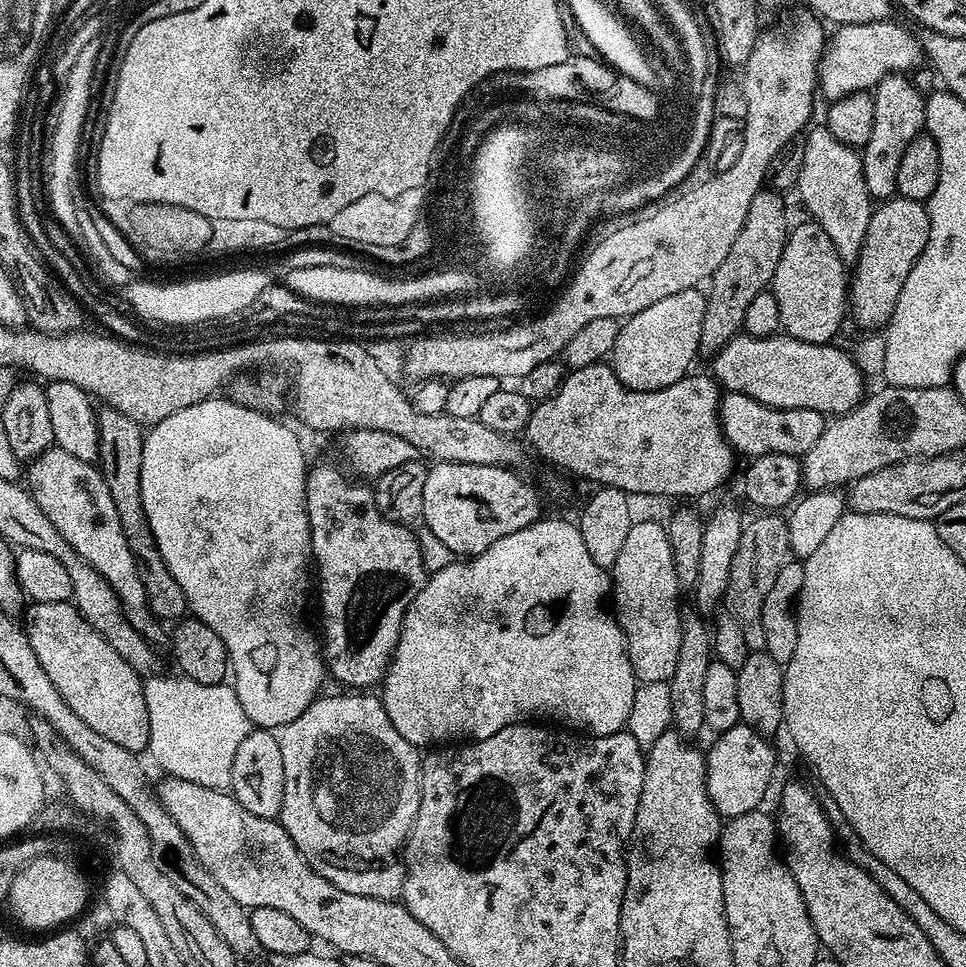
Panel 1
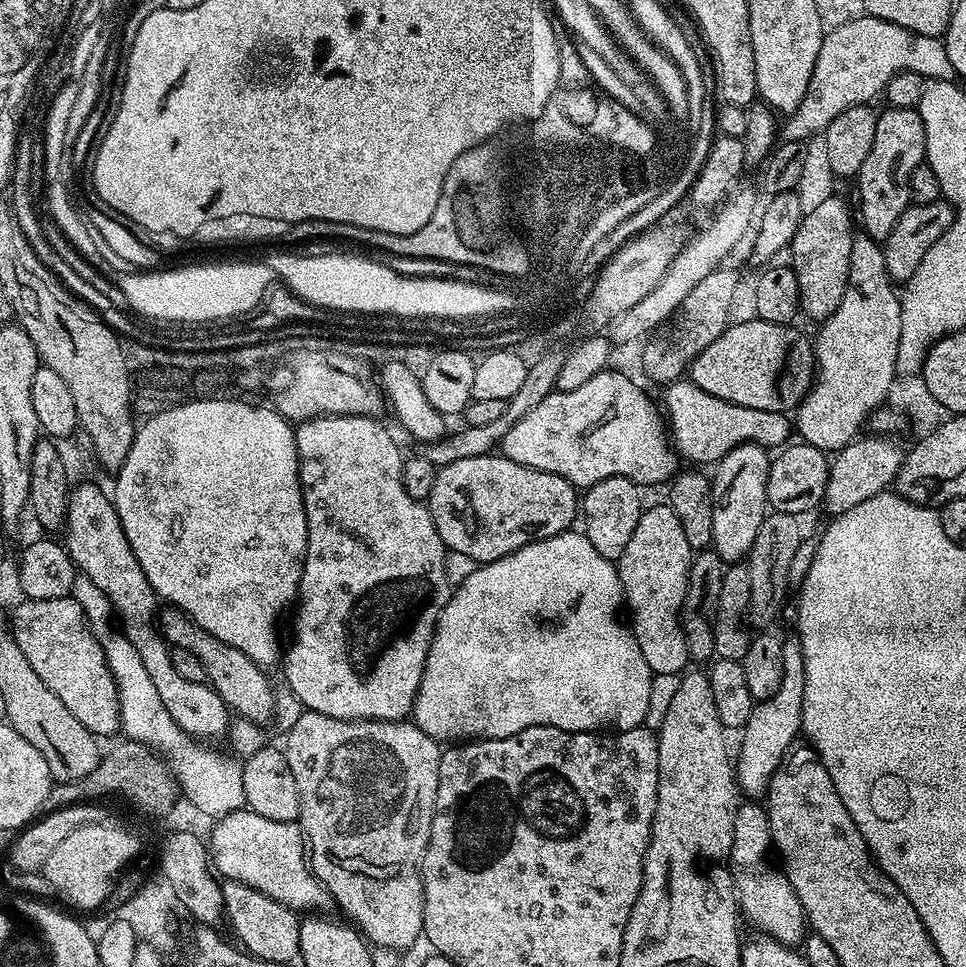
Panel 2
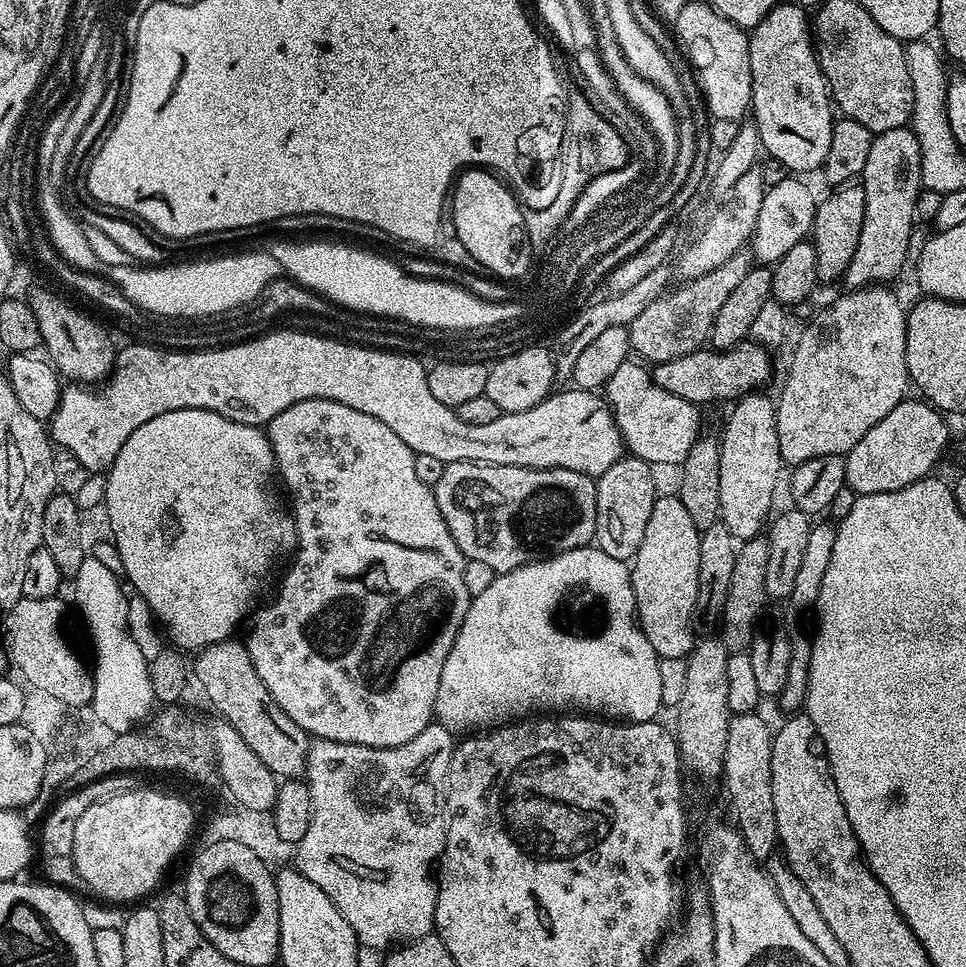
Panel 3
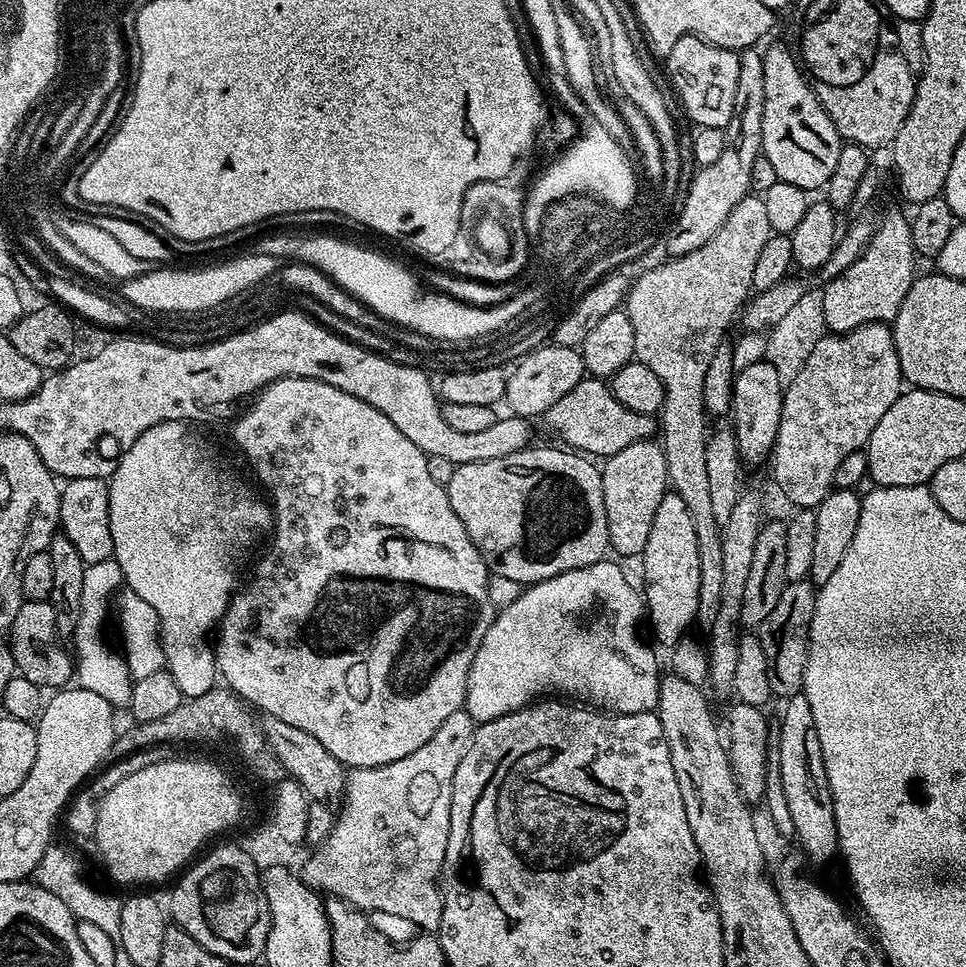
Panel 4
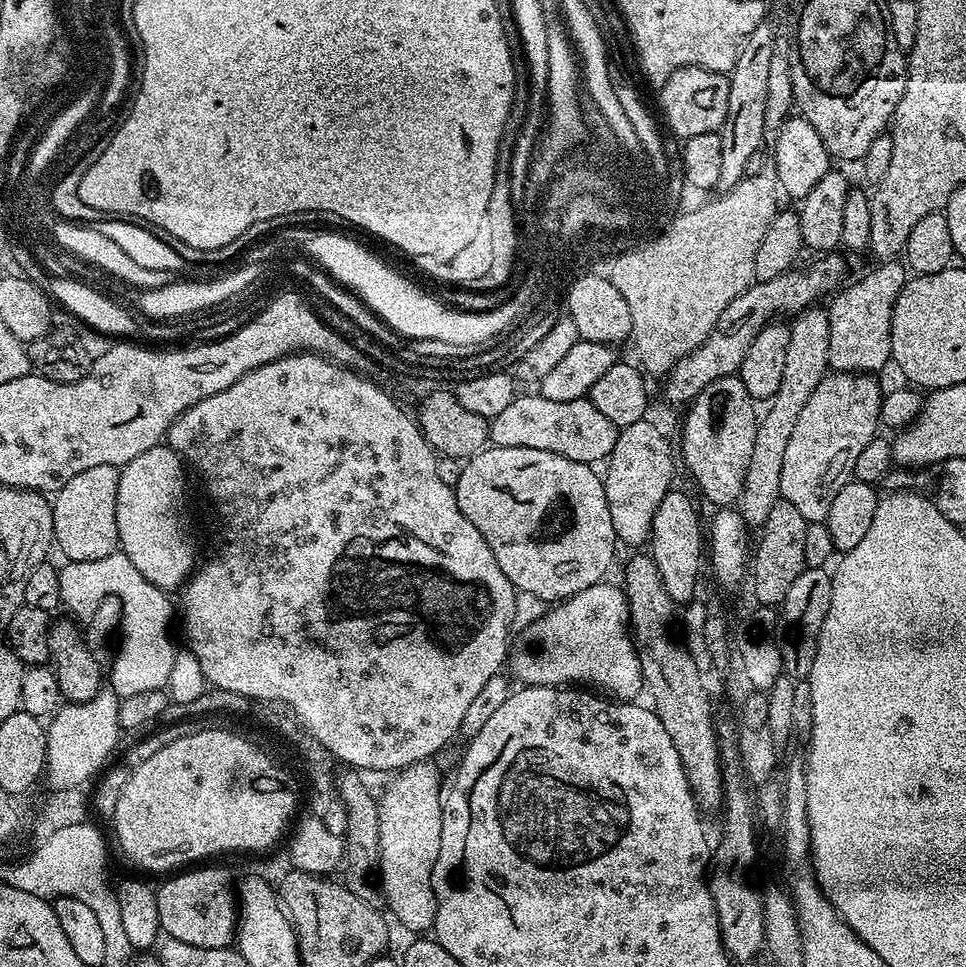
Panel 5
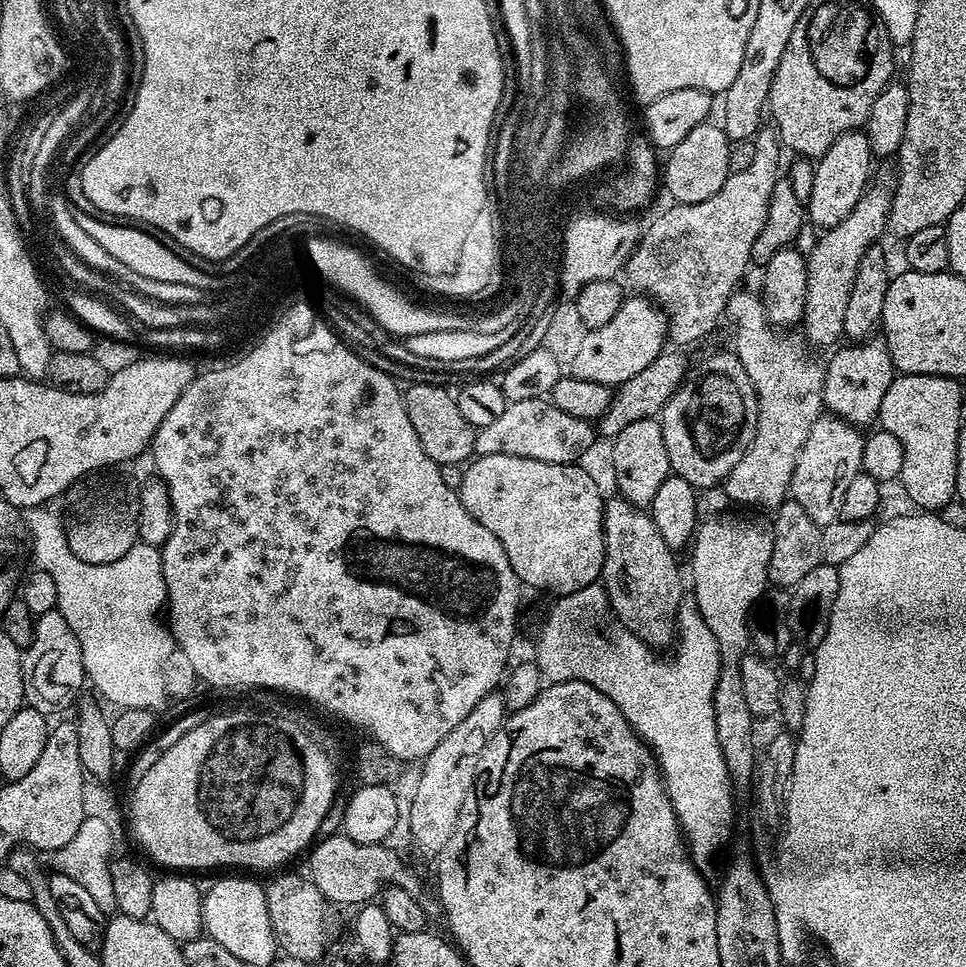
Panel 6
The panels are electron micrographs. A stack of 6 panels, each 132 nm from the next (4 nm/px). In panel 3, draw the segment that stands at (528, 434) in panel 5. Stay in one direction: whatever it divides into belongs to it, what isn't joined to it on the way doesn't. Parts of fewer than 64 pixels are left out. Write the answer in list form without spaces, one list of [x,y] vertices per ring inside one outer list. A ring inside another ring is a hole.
[[[629,358],[614,370],[614,375],[604,383],[602,395],[616,419],[625,449],[650,465],[683,465],[690,446],[694,446],[702,434],[701,409],[686,402],[686,398],[678,398],[678,394],[662,390],[662,386],[654,382],[651,371],[635,359]]]

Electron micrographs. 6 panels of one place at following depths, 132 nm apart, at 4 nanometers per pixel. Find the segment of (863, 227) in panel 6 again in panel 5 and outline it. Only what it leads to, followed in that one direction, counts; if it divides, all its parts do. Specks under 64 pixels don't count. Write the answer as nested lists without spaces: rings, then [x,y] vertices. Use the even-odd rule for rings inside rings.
[[[813,306],[805,308],[803,312],[795,313],[790,324],[790,347],[786,350],[786,363],[782,369],[782,383],[778,390],[767,401],[768,409],[763,409],[756,425],[754,434],[754,450],[750,454],[750,466],[746,466],[746,478],[742,482],[742,494],[738,501],[738,511],[747,522],[749,529],[758,530],[766,522],[770,515],[770,509],[774,502],[782,497],[780,494],[780,483],[782,482],[782,461],[786,454],[786,445],[794,431],[794,425],[798,422],[798,414],[802,414],[806,401],[810,394],[814,394],[814,386],[822,382],[822,378],[828,375],[828,351],[830,350],[830,322],[828,321],[828,310],[824,306]]]

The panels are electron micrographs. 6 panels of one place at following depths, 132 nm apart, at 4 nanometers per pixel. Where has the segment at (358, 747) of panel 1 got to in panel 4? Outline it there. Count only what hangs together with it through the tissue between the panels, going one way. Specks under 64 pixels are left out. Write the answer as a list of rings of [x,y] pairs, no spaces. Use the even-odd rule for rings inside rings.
[[[461,710],[450,714],[450,718],[438,726],[434,738],[418,746],[414,754],[406,754],[406,758],[398,758],[398,762],[386,766],[351,769],[344,781],[344,799],[335,813],[330,834],[305,862],[302,879],[317,893],[329,892],[329,897],[345,900],[365,914],[385,912],[417,924],[421,933],[439,933],[444,898],[438,881],[444,867],[446,842],[450,838],[454,770],[458,770],[458,762],[462,762],[466,750],[470,750],[477,727],[471,714]]]

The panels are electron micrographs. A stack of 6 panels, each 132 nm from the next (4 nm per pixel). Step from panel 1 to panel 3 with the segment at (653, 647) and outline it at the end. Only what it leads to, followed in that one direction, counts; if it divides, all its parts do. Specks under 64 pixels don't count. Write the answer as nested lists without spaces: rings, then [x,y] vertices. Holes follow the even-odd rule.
[[[657,495],[654,510],[650,510],[650,522],[646,522],[646,534],[642,534],[642,546],[638,546],[630,561],[640,629],[661,660],[687,658],[698,639],[697,633],[692,633],[692,615],[700,604],[700,534],[701,529],[694,526],[679,495]]]

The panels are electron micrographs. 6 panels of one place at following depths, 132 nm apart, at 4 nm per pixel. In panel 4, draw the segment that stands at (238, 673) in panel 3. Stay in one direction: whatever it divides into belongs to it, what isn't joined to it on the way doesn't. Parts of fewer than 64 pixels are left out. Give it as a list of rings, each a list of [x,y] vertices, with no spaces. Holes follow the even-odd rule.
[[[264,716],[262,727],[268,746],[284,767],[285,773],[296,780],[313,801],[329,806],[339,805],[343,801],[346,769],[338,762],[338,758],[334,758],[334,754],[330,754],[330,750],[326,750],[326,746],[322,745],[318,738],[273,716]]]

